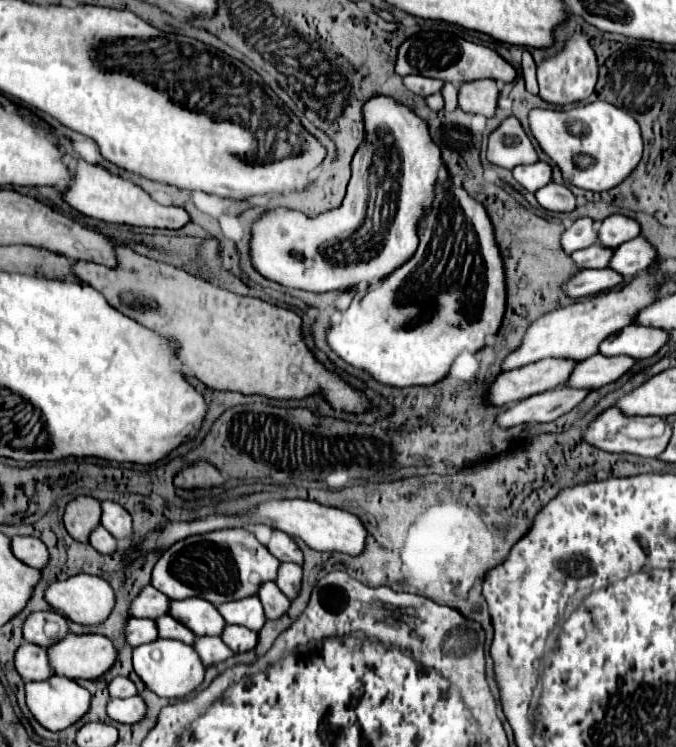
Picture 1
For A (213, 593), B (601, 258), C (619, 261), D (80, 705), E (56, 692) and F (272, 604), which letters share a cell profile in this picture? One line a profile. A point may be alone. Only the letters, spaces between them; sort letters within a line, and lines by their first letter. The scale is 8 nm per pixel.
A
B
C
D E
F

